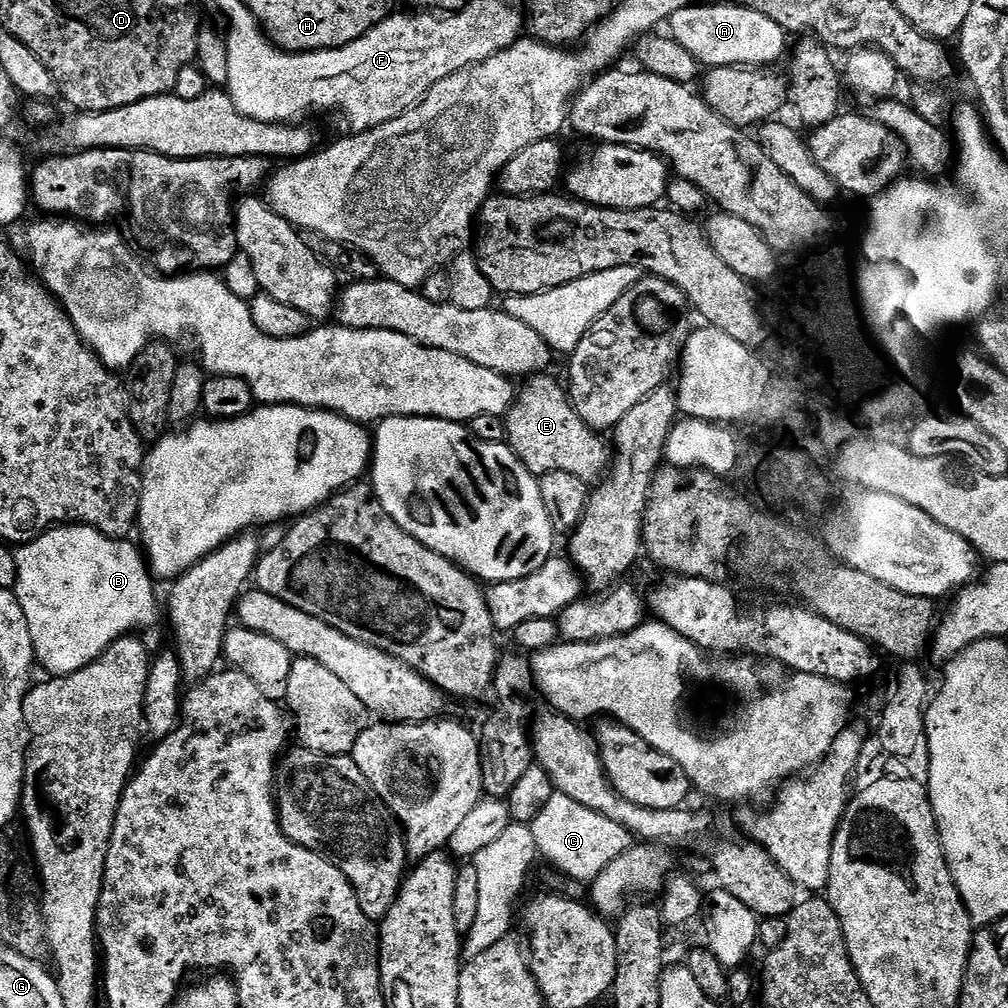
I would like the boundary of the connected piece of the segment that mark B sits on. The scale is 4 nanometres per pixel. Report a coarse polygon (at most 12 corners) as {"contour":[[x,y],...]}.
{"contour":[[53,526],[15,549],[49,677],[156,620],[124,538]]}

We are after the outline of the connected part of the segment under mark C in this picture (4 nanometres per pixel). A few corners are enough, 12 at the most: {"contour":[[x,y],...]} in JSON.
{"contour":[[557,792],[537,853],[585,884],[632,848],[625,827]]}

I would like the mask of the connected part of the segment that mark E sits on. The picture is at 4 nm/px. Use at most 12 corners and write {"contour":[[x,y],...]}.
{"contour":[[536,374],[508,411],[506,443],[539,478],[609,471],[603,435],[567,387]]}

